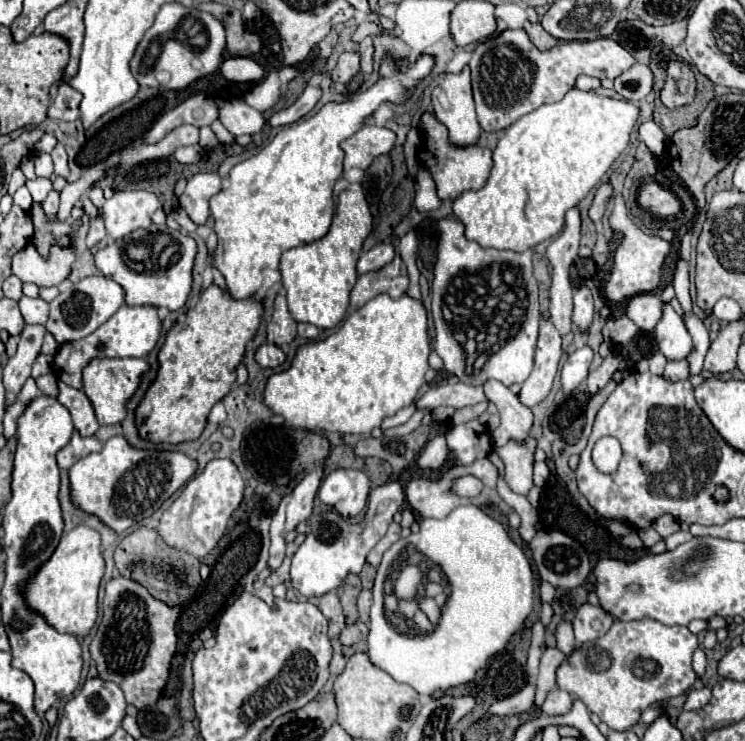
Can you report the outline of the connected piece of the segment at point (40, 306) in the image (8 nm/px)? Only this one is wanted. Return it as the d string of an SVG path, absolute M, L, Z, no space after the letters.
M21 297L19 309L21 309L25 323L41 323L43 325L49 317L49 303L45 303L41 297L37 297L37 299Z

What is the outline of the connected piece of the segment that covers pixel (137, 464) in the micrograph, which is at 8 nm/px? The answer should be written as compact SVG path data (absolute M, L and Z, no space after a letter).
M113 437L103 443L99 453L79 459L69 469L71 501L81 511L95 515L115 533L127 531L133 523L143 521L161 507L197 469L197 463L183 453L169 451L139 451L127 445L123 437Z

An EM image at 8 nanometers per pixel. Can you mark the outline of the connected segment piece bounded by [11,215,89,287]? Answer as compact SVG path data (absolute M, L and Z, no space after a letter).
M83 215L81 225L71 235L69 245L53 243L51 253L47 257L41 257L33 245L27 245L19 253L15 253L11 261L11 271L23 283L35 283L39 287L61 285L71 273L71 267L79 255L77 243L87 237L87 231L89 231L89 215Z

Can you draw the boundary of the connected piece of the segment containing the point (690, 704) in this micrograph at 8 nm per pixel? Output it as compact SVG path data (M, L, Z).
M703 687L703 689L691 689L687 693L687 701L685 701L685 711L693 711L703 707L707 701L711 699L711 689Z

